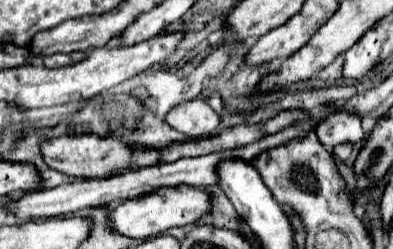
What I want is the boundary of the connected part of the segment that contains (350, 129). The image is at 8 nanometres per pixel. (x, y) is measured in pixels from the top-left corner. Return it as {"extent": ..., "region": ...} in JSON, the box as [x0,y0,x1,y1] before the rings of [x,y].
{"extent":[317,112,363,148],"region":[[[349,112],[331,114],[317,126],[317,138],[325,148],[335,148],[339,144],[355,144],[363,140],[361,120]]]}

